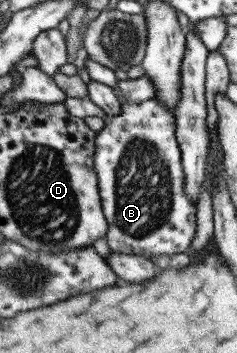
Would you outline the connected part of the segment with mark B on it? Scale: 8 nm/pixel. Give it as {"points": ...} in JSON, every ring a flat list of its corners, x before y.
{"points":[[157,98,121,105,121,113,106,115,104,126,95,136,93,163,98,177,101,207,109,225,106,239,112,252,137,255,151,260,160,254,184,253,197,231,197,206,185,192,185,172,176,140,174,112]]}

